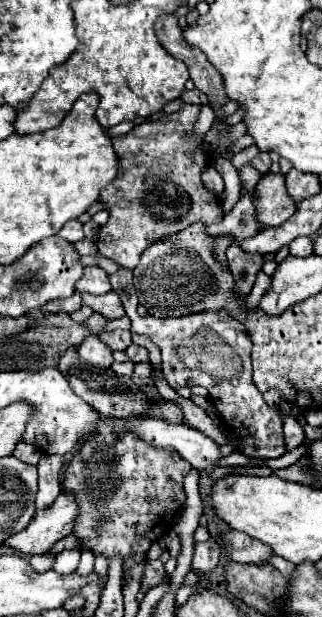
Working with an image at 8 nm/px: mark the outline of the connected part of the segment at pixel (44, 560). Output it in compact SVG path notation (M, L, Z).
M46 552L46 554L38 554L38 556L30 556L28 560L30 560L30 564L34 564L34 570L50 570L56 560L56 554Z

